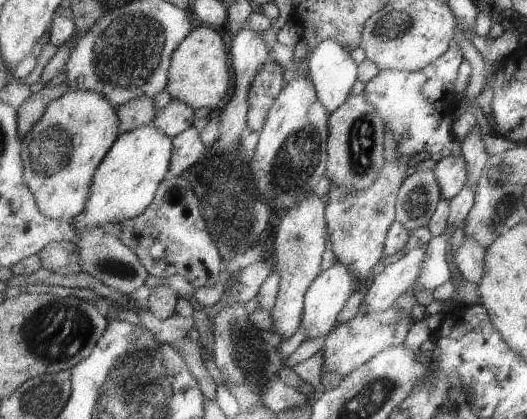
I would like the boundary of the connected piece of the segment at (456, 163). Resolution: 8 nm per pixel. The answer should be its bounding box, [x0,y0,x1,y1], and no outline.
[436,156,467,200]

